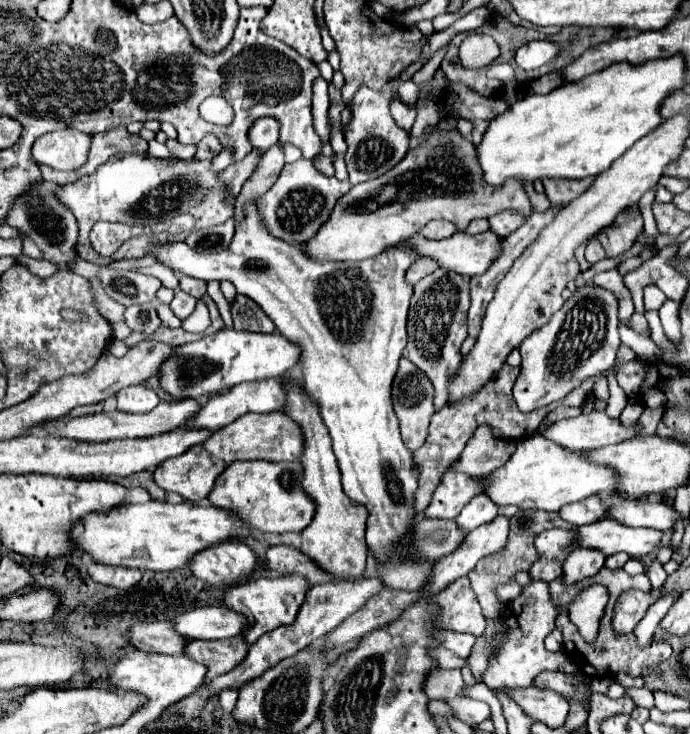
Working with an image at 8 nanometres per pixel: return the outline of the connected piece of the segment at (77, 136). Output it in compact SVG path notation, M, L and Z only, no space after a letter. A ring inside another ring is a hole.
M58 130L38 140L32 146L32 156L36 162L56 170L78 170L88 160L90 140L92 136L78 130Z

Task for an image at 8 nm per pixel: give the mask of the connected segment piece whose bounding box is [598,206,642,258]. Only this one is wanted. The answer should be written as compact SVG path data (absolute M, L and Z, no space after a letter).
M628 206L628 212L620 212L616 220L604 232L598 234L598 240L602 242L606 256L616 258L634 244L640 232L642 232L642 216L636 210L636 206Z

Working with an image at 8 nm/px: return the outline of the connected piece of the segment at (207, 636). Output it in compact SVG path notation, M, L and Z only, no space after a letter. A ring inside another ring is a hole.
M204 606L186 610L172 618L172 626L186 640L220 640L242 634L244 616L226 606Z

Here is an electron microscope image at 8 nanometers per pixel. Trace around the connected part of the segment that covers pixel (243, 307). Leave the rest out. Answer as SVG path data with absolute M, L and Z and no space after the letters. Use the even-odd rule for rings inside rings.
M236 296L234 304L232 304L232 318L234 318L234 328L242 330L242 332L270 334L276 328L272 324L272 320L268 320L268 316L264 316L262 308L248 296Z

